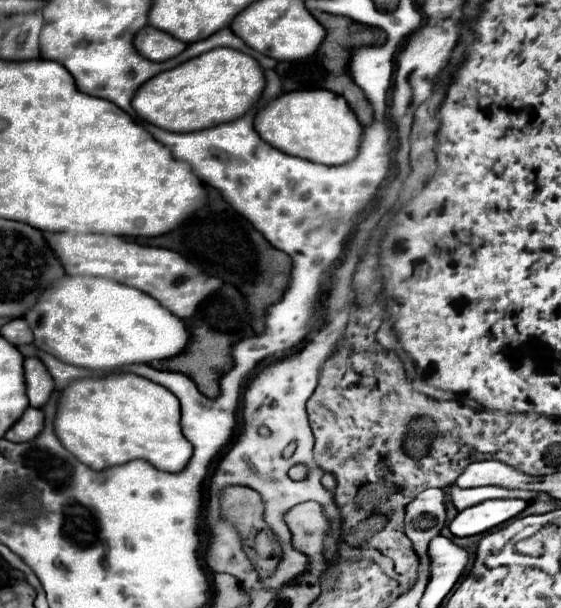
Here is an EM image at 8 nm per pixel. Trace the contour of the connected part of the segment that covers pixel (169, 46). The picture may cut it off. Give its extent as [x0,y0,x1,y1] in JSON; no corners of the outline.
[134,25,188,61]

